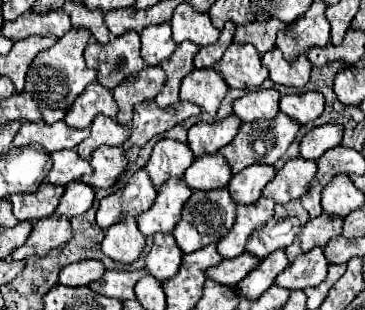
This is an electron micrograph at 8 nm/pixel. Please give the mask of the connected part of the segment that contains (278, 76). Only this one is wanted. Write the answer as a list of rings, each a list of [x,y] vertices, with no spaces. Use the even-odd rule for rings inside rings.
[[[274,48],[262,56],[262,64],[270,70],[270,80],[274,80],[276,84],[302,88],[310,80],[312,64],[304,54],[298,56],[296,62],[286,62],[282,52],[278,48]]]

